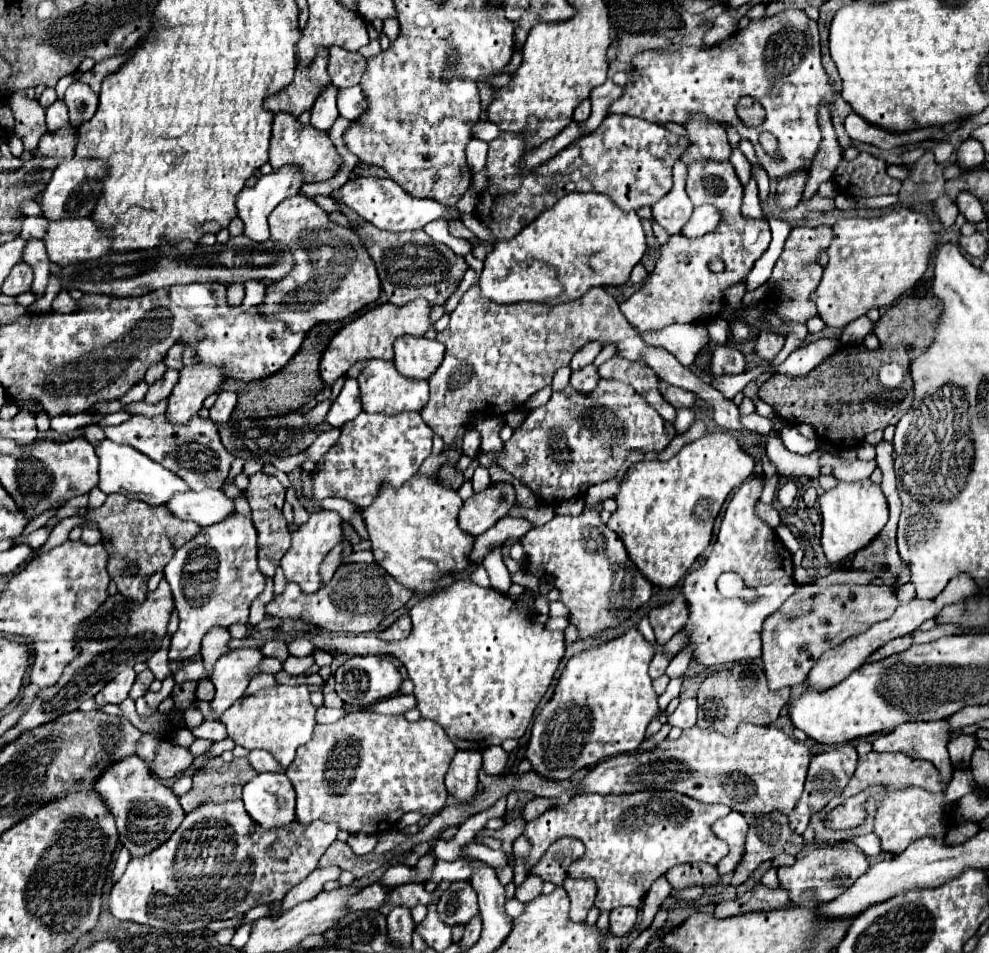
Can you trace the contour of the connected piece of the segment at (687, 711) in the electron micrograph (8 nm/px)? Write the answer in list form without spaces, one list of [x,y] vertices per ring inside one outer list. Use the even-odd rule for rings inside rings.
[[[685,698],[679,702],[679,708],[669,716],[669,724],[677,728],[693,728],[697,720],[697,702],[693,698]]]

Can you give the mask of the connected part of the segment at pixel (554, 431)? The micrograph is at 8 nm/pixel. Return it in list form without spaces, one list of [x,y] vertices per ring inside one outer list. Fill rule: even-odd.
[[[601,378],[597,390],[591,394],[575,392],[571,386],[561,392],[553,392],[551,400],[545,406],[535,408],[527,414],[527,420],[513,432],[507,442],[503,442],[501,452],[481,452],[479,466],[489,468],[491,464],[497,464],[505,472],[519,478],[525,486],[529,486],[543,504],[557,504],[571,498],[581,498],[593,484],[611,480],[619,472],[631,450],[661,452],[669,442],[671,438],[667,436],[663,418],[635,390],[631,390],[631,386]],[[615,420],[623,422],[623,430],[617,430],[613,426]],[[605,440],[617,440],[617,444],[605,446]]]

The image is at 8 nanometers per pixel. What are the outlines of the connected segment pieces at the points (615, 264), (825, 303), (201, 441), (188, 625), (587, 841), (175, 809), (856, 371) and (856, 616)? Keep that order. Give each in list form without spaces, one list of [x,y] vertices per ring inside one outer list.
[[[571,192],[563,196],[551,210],[545,210],[535,222],[525,226],[517,236],[507,242],[495,244],[493,252],[485,258],[479,288],[483,298],[497,304],[517,302],[545,302],[559,304],[565,300],[581,298],[595,286],[623,286],[627,284],[631,270],[645,254],[645,232],[635,212],[623,212],[605,194],[597,192]]]
[[[895,208],[891,214],[881,218],[839,218],[833,226],[833,234],[835,238],[827,248],[829,264],[817,290],[811,294],[811,302],[817,306],[819,318],[829,328],[843,328],[853,320],[865,316],[871,308],[891,306],[925,274],[929,258],[937,246],[933,224],[923,214],[909,208]]]
[[[205,412],[195,416],[187,426],[171,424],[165,418],[165,414],[155,416],[155,418],[135,414],[131,420],[119,424],[119,426],[107,426],[105,436],[117,444],[127,444],[127,446],[139,450],[141,454],[149,456],[153,462],[159,462],[169,472],[183,478],[191,486],[191,490],[203,490],[203,488],[211,488],[211,486],[221,488],[229,474],[233,460],[237,458],[235,454],[231,454],[229,450],[223,448],[219,430],[207,418]]]
[[[235,512],[235,514],[227,516],[223,522],[203,528],[189,544],[185,544],[183,548],[179,548],[175,552],[175,556],[163,570],[167,582],[171,584],[171,590],[175,596],[175,608],[179,614],[179,630],[175,632],[173,640],[171,640],[169,660],[179,662],[179,660],[189,660],[189,658],[197,656],[201,652],[203,636],[217,626],[229,630],[229,626],[233,626],[237,622],[247,624],[251,602],[265,590],[265,576],[257,568],[255,540],[257,540],[257,532],[255,532],[253,522]]]
[[[635,792],[635,794],[577,794],[577,798],[571,798],[563,810],[547,810],[537,820],[531,820],[523,828],[523,836],[529,840],[531,848],[525,854],[525,868],[527,874],[531,874],[531,868],[543,858],[545,850],[563,836],[575,836],[585,844],[583,858],[575,860],[567,868],[569,878],[583,878],[593,880],[597,884],[597,898],[595,906],[601,912],[611,912],[619,906],[633,906],[637,910],[643,908],[643,898],[651,884],[667,874],[669,868],[687,864],[687,862],[707,862],[717,864],[723,856],[727,856],[727,842],[717,838],[711,830],[713,822],[727,816],[731,812],[725,804],[703,804],[697,802],[685,794],[679,792]]]
[[[137,756],[109,766],[95,784],[95,790],[99,790],[99,798],[107,802],[107,810],[111,810],[115,816],[119,842],[129,850],[131,858],[139,858],[151,850],[157,850],[163,842],[167,842],[167,838],[171,838],[185,818],[185,812],[173,790],[151,776],[145,762]]]
[[[901,298],[897,300],[877,322],[875,326],[875,336],[881,340],[881,348],[867,350],[865,346],[853,346],[853,348],[843,348],[823,360],[819,366],[815,366],[809,374],[791,378],[791,376],[781,376],[775,374],[767,382],[761,384],[759,388],[759,398],[765,400],[779,418],[787,420],[791,426],[797,424],[811,424],[815,426],[817,434],[821,438],[831,440],[831,444],[837,450],[847,450],[855,446],[875,430],[885,430],[891,424],[897,424],[901,416],[911,408],[913,402],[913,378],[909,372],[909,364],[923,354],[923,350],[933,342],[935,338],[935,322],[941,316],[941,304],[937,298]]]
[[[809,584],[799,586],[797,592],[763,622],[763,668],[769,688],[779,690],[801,684],[813,664],[827,650],[845,642],[847,638],[867,632],[875,622],[891,618],[897,604],[895,594],[887,586],[841,584],[829,586],[825,592],[815,592],[813,586],[809,588]]]

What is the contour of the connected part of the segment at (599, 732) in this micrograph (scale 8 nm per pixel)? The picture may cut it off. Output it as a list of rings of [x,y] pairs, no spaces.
[[[633,628],[613,642],[573,656],[553,698],[535,718],[525,752],[531,768],[545,780],[559,782],[605,758],[635,752],[645,738],[647,724],[657,714],[657,696],[647,674],[653,654],[653,646]]]

